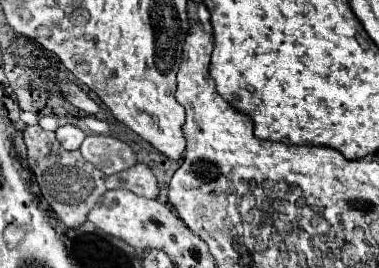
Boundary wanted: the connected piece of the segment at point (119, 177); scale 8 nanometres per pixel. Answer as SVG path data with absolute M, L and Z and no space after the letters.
M135 163L129 169L107 177L107 187L109 189L125 187L125 189L131 189L133 193L141 193L143 197L151 197L151 199L155 199L159 195L155 175L145 163Z

